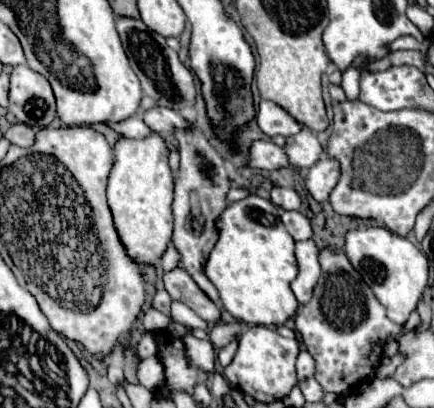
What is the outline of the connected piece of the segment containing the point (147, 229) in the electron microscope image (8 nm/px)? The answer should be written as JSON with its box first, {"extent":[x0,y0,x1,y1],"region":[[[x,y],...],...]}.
{"extent":[107,133,173,265],"region":[[[161,133],[143,139],[119,137],[113,147],[115,165],[109,175],[107,199],[113,213],[117,233],[127,247],[131,259],[149,265],[163,255],[173,233],[173,175],[169,169],[169,147]]]}

